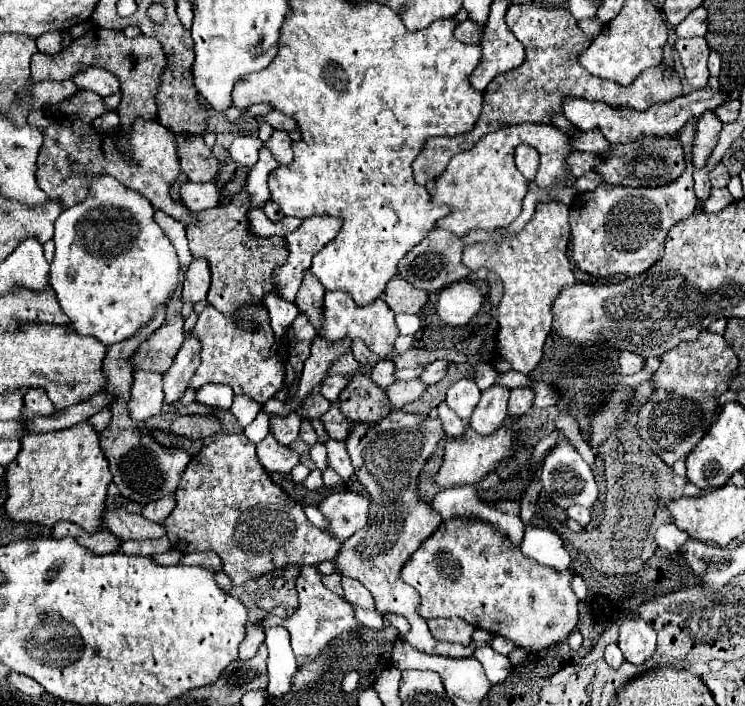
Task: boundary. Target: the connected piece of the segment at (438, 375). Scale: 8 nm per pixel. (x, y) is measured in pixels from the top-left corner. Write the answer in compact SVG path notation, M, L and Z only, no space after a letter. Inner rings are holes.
M435 360L433 364L429 364L423 372L421 372L421 376L419 376L419 380L423 380L425 384L437 384L443 376L445 376L445 372L447 372L447 360Z

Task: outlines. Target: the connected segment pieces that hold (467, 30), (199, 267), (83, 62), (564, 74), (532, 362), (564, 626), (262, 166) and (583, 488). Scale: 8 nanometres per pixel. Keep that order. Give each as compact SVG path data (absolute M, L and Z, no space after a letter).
M465 20L465 22L461 22L461 24L457 24L457 28L455 28L455 38L457 40L461 40L463 43L472 43L475 44L475 40L472 40L472 21Z
M193 260L183 282L183 302L201 302L209 292L209 266L205 260Z
M93 26L85 36L73 40L71 46L59 54L37 52L37 56L31 58L31 76L37 82L69 80L77 72L87 70L91 66L113 72L113 76L117 76L117 80L121 84L121 104L117 108L119 118L121 118L121 130L129 132L129 128L137 116L141 116L145 120L157 118L155 94L157 94L159 74L163 72L165 62L167 62L165 52L163 52L161 44L157 44L155 38L147 38L143 34L137 38L127 38L119 30L105 30L105 28Z
M511 4L505 14L507 28L515 34L515 38L525 48L525 62L501 76L495 76L491 84L485 88L483 96L483 112L473 126L471 132L461 136L439 136L429 138L421 148L419 156L413 162L415 182L425 186L427 180L437 178L449 164L449 160L463 150L469 150L481 136L499 130L503 124L523 124L523 122L551 122L555 112L561 112L563 96L581 96L587 100L607 102L611 106L627 104L635 110L647 110L651 104L661 100L671 100L669 88L669 72L663 66L655 66L637 76L631 86L619 86L615 82L597 78L579 66L577 56L591 42L579 28L577 20L571 16L567 8L543 8L533 4Z
M541 202L537 204L533 218L515 238L505 238L503 244L473 244L463 250L465 268L477 272L485 266L497 272L503 282L503 298L497 314L497 348L513 370L523 374L529 374L543 356L543 344L553 324L553 300L557 300L563 288L575 284L571 262L567 258L567 216L569 206L559 202Z
M451 518L443 522L439 530L433 536L429 536L429 540L425 540L421 548L411 556L411 562L407 562L401 568L401 578L419 592L421 596L419 614L425 620L439 616L441 618L457 616L467 620L475 628L483 628L491 634L505 636L507 640L513 640L517 646L529 652L549 648L551 644L567 638L577 626L579 598L571 588L575 572L539 566L535 560L523 556L519 548L513 548L507 538L503 538L491 526L481 522L463 518Z
M263 146L259 152L259 162L251 168L247 178L247 192L251 194L251 206L261 208L269 200L269 188L267 188L267 176L271 170L275 170L279 164L273 160L273 154Z
M559 440L553 450L549 452L549 456L545 458L545 464L541 468L541 482L545 492L551 496L551 500L561 506L561 508L569 508L573 504L585 506L585 508L593 508L597 502L597 484L593 478L593 472L589 470L587 462L579 456L579 452L575 450L575 446L569 440Z

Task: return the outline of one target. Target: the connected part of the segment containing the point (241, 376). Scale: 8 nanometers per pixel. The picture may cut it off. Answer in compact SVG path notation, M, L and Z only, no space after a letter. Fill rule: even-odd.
M211 304L205 306L201 312L197 326L193 328L193 334L201 338L201 366L197 368L193 380L189 386L201 388L207 382L221 382L229 384L235 394L247 394L259 404L265 404L267 400L273 398L275 394L283 388L283 375L285 375L285 361L281 356L271 356L269 350L275 344L275 334L269 326L269 314L263 306L253 306L245 308L241 312L245 320L255 320L259 324L257 330L241 330L237 324L221 314L217 308Z

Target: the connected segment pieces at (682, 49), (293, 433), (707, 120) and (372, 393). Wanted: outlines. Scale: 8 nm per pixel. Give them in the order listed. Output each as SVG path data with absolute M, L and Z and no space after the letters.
M677 38L677 52L681 54L681 64L685 78L695 89L707 87L710 73L707 67L709 44L705 38Z
M291 412L289 416L269 416L269 432L275 436L277 442L285 446L297 438L299 424L301 424L301 418L295 412Z
M705 112L699 118L695 146L693 146L693 166L695 168L703 168L705 166L707 158L711 156L713 148L717 146L721 126L723 126L723 122L713 112Z
M351 352L337 358L329 374L349 376L347 388L341 392L337 404L339 410L351 418L351 422L375 422L389 414L385 392L361 372L361 364L353 358Z

